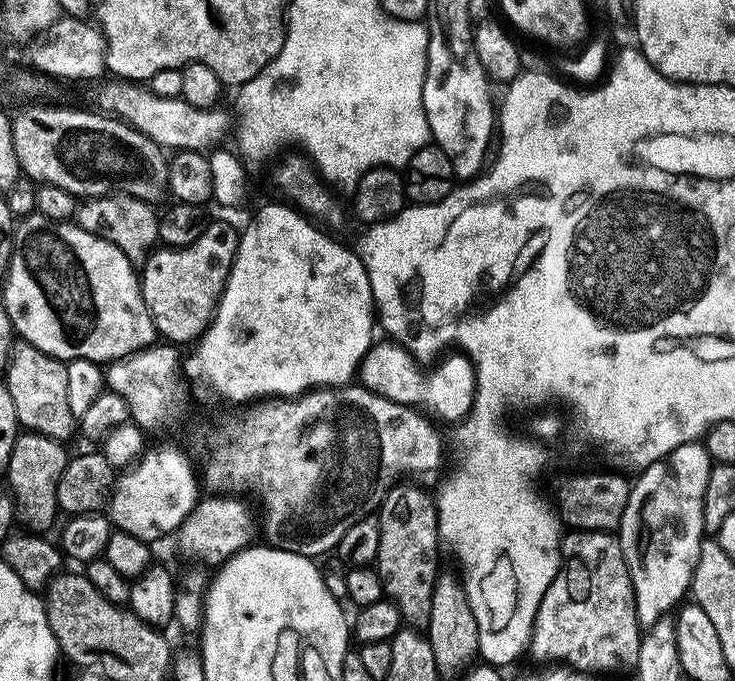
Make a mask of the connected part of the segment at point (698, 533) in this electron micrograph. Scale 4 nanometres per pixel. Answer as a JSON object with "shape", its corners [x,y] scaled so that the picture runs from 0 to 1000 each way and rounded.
{"shape":[[[928,649],[914,659],[910,670],[897,671],[888,681],[880,683],[872,692],[876,695],[860,711],[857,731],[852,737],[852,749],[846,755],[846,767],[841,777],[841,791],[846,802],[846,814],[852,819],[863,866],[865,906],[872,918],[887,918],[899,903],[910,900],[917,887],[924,888],[937,874],[952,803],[961,791],[955,749],[961,731],[961,708],[966,702],[970,680],[956,651]]]}

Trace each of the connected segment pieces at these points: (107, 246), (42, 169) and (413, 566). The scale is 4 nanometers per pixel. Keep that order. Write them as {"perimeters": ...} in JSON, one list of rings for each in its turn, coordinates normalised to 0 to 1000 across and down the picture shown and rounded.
{"perimeters":[[[[53,314],[31,319],[19,335],[16,377],[4,417],[4,451],[16,473],[15,486],[27,492],[31,504],[44,505],[80,529],[151,532],[214,504],[212,474],[190,435],[190,413],[182,408],[182,391],[171,373],[166,373],[161,361],[112,338],[101,326],[64,323]]],[[[38,159],[34,164],[24,166],[23,170],[18,169],[15,179],[16,195],[19,197],[19,226],[24,226],[29,254],[49,266],[50,272],[72,270],[73,273],[84,273],[84,279],[95,279],[95,285],[101,285],[105,291],[156,288],[159,285],[181,288],[208,302],[216,301],[215,297],[223,286],[226,289],[230,286],[229,242],[231,235],[224,219],[219,217],[216,211],[211,211],[204,203],[199,203],[199,197],[193,197],[185,188],[180,188],[177,184],[170,182],[167,176],[151,167],[143,167],[136,162],[132,162],[132,164],[113,164],[109,159]]],[[[540,709],[528,721],[522,736],[517,739],[514,756],[520,791],[514,796],[514,814],[509,824],[509,833],[512,841],[520,849],[522,874],[544,897],[546,912],[556,922],[577,925],[581,924],[585,913],[585,884],[590,880],[593,849],[601,840],[601,834],[599,834],[599,805],[601,811],[599,755],[595,736],[589,730],[586,734],[574,718],[565,717],[561,711],[565,709]]]]}

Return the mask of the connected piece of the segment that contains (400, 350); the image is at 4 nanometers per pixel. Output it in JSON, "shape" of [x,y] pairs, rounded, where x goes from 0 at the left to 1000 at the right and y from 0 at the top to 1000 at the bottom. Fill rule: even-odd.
{"shape":[[[532,496],[521,498],[507,502],[493,526],[487,558],[494,568],[531,590],[570,596],[577,602],[585,599],[589,612],[601,611],[607,617],[615,617],[614,620],[630,618],[631,612],[641,606],[645,579],[650,574],[650,554],[635,523],[619,520],[620,523],[612,524],[611,529],[600,527],[588,537],[595,540],[576,546],[571,542],[576,539],[550,510]]]}

